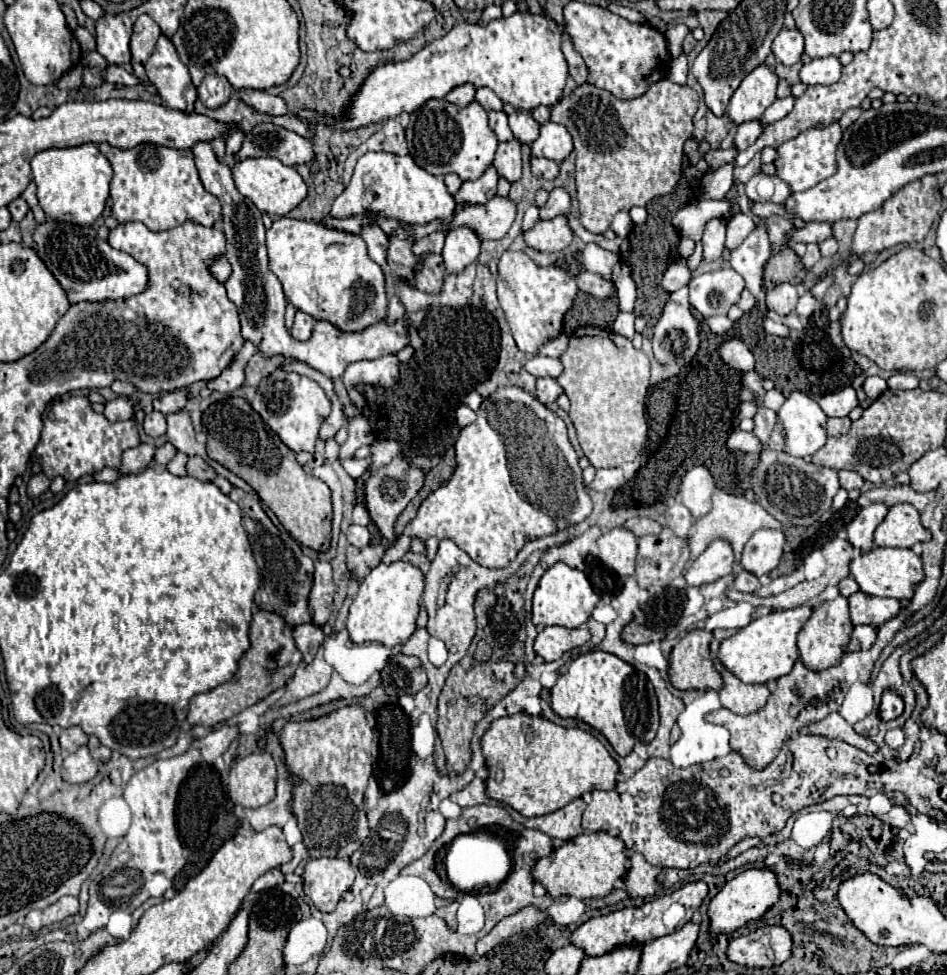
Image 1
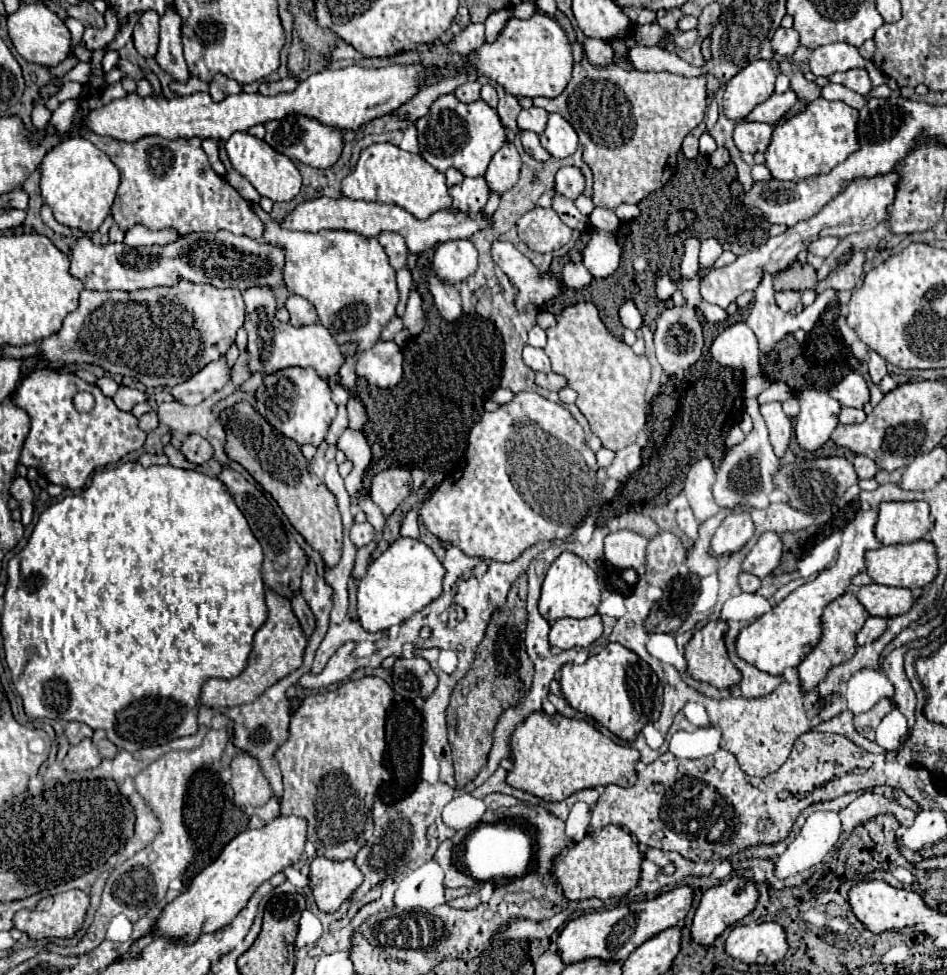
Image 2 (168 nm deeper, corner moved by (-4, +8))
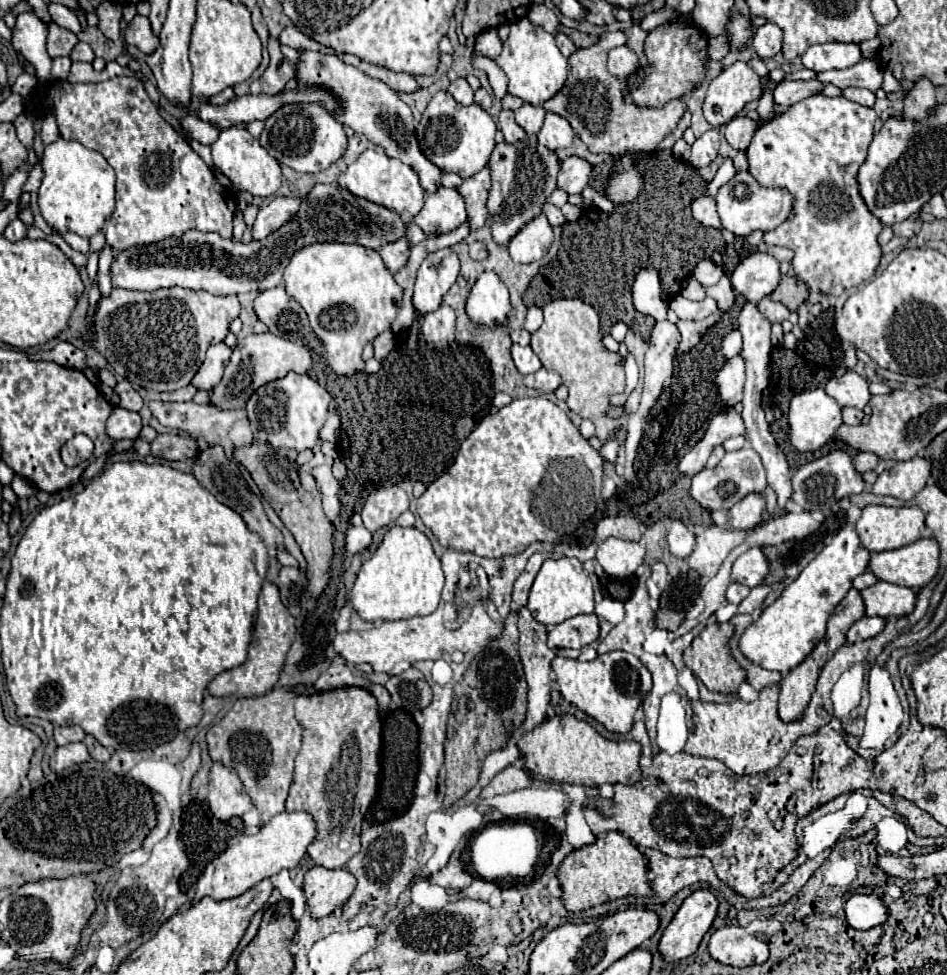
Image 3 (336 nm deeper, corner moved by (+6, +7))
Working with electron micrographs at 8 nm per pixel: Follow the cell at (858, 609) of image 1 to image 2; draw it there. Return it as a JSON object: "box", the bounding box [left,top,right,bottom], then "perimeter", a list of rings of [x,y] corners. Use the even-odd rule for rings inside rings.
{"box":[857,584,915,618],"perimeter":[[[881,584],[861,586],[857,592],[857,600],[865,606],[869,616],[881,616],[881,618],[905,614],[915,602],[913,592],[909,588],[893,588]]]}

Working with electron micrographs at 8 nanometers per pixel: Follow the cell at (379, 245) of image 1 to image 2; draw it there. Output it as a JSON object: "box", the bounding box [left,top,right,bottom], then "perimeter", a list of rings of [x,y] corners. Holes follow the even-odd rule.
{"box":[377,232,407,270],"perimeter":[[[381,232],[381,236],[377,236],[377,240],[385,248],[391,266],[395,270],[401,270],[405,266],[405,260],[407,260],[405,240],[401,236],[397,236],[395,232]]]}

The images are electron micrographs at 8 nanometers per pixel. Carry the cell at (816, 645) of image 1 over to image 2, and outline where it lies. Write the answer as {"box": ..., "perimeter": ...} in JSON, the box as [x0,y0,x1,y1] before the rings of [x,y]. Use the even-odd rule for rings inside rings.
{"box":[799,592,869,690],"perimeter":[[[845,592],[843,596],[839,596],[837,600],[833,600],[825,610],[823,610],[823,616],[821,616],[821,638],[817,642],[817,646],[813,646],[807,656],[803,658],[803,662],[799,664],[799,678],[801,678],[801,686],[803,690],[811,690],[815,688],[825,676],[827,672],[841,664],[841,662],[847,662],[853,658],[853,652],[857,650],[857,642],[855,642],[855,636],[857,632],[863,628],[865,620],[869,618],[867,610],[863,608],[863,604],[855,598],[855,594],[851,592]]]}

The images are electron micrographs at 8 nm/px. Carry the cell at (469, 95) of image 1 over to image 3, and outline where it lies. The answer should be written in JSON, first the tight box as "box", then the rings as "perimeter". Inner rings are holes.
{"box":[449,79,473,105],"perimeter":[[[455,79],[449,85],[449,93],[455,97],[457,103],[461,105],[471,105],[473,103],[473,89],[469,87],[469,83],[465,79]]]}

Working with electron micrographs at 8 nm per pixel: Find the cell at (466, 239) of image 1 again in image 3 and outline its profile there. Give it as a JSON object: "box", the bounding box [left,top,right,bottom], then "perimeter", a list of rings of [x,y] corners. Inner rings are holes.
{"box":[413,247,459,315],"perimeter":[[[447,247],[427,255],[417,271],[415,291],[413,291],[413,307],[419,315],[427,315],[441,305],[443,295],[455,283],[459,275],[459,257]]]}

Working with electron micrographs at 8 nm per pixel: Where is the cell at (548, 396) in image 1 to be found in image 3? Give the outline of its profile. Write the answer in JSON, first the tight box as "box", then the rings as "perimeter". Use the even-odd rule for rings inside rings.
{"box":[523,369,561,393],"perimeter":[[[539,369],[537,373],[525,375],[523,381],[525,381],[527,387],[543,391],[543,393],[551,393],[561,385],[561,377],[557,373],[553,373],[553,371],[547,371],[547,369]]]}

